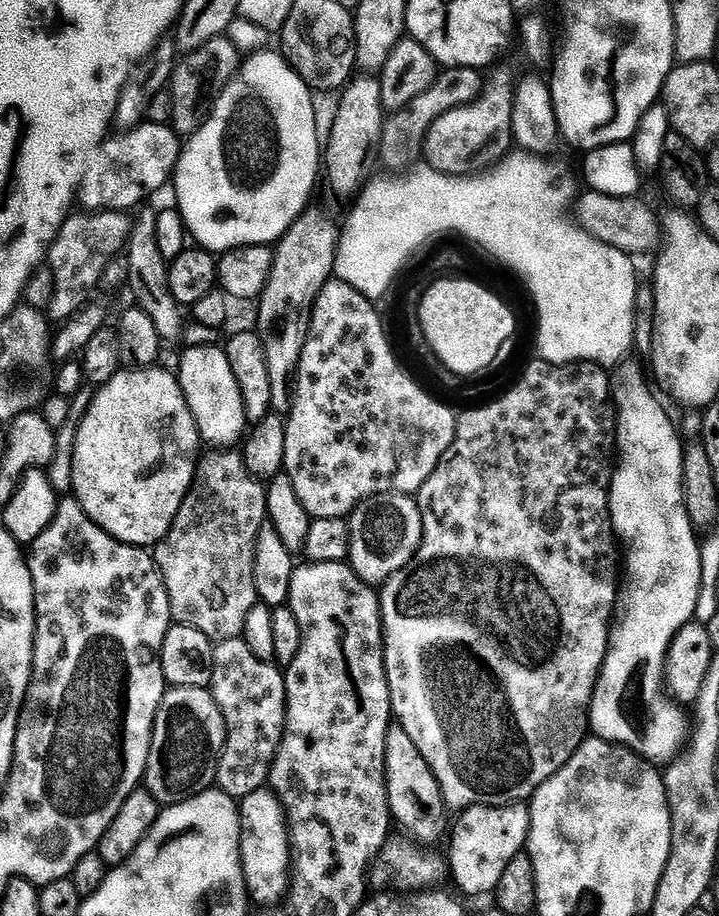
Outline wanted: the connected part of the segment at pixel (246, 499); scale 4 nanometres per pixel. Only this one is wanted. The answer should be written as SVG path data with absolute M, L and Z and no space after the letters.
M208 450L199 457L190 490L170 530L154 548L156 568L170 598L175 623L194 626L210 638L236 638L243 633L250 610L258 604L252 571L258 530L265 527L268 515L267 497L265 485L246 470L239 451Z

